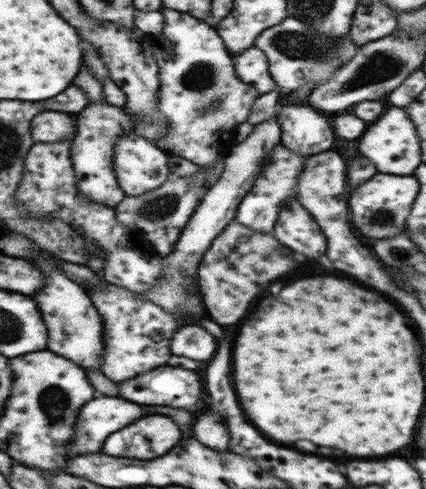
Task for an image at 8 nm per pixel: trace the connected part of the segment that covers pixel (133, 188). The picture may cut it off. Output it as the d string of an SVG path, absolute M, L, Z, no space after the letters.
M134 132L119 136L113 154L113 167L115 167L119 187L125 191L126 196L141 196L145 192L159 188L170 176L167 160L167 152L157 144L149 142L147 138L137 136Z

